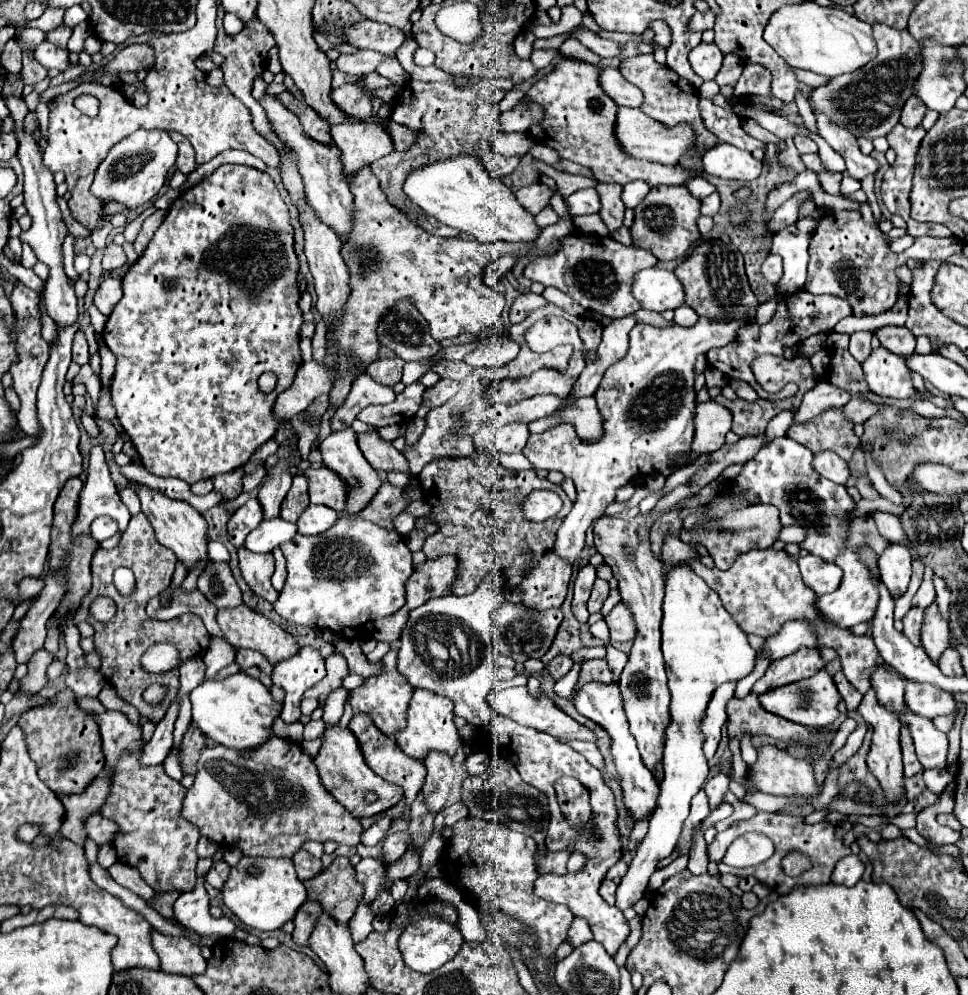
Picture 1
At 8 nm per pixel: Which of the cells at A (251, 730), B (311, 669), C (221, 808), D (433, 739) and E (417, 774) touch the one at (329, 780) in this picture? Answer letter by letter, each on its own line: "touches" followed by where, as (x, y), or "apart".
A: apart
B: apart
C: touches (332, 794)
D: apart
E: touches (371, 768)

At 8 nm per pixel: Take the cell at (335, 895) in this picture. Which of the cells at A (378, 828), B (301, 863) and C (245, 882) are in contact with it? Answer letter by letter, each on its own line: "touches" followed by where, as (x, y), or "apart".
A: apart
B: touches (314, 876)
C: touches (306, 890)

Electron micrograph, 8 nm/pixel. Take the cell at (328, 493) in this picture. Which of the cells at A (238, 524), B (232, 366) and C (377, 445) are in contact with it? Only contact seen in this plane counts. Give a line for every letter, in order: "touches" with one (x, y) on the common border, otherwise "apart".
A: apart
B: apart
C: apart

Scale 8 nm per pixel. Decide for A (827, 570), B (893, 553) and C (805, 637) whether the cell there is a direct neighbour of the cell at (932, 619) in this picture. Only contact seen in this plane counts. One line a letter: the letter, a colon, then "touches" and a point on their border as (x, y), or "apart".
A: apart
B: apart
C: apart

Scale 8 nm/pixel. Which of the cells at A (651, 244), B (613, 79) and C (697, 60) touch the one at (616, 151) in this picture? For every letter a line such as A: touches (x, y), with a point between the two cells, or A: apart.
A: touches (668, 184)
B: touches (605, 91)
C: apart

